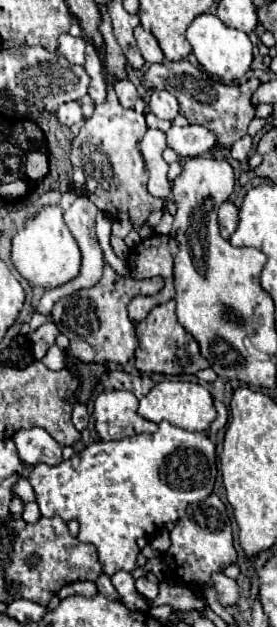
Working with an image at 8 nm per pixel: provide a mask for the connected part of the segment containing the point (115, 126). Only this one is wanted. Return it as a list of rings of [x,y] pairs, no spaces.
[[[107,77],[107,101],[95,107],[93,117],[85,121],[75,137],[71,147],[71,163],[73,167],[81,167],[85,171],[87,197],[101,211],[105,211],[111,219],[131,219],[135,227],[141,227],[149,213],[163,209],[163,201],[153,199],[147,193],[147,173],[143,155],[137,147],[139,137],[135,131],[135,121],[138,121],[142,137],[148,129],[145,114],[138,114],[137,119],[133,109],[123,109],[113,91],[113,81]]]

